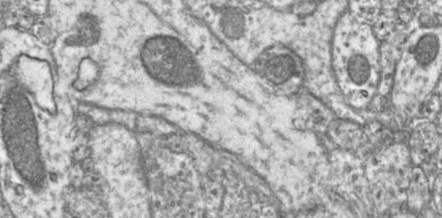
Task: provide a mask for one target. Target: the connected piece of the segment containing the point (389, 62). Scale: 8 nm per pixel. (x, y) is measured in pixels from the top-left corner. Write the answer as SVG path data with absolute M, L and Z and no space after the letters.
M399 21L393 31L379 44L380 79L377 92L388 97L393 85L397 61L403 42L408 36L408 27Z

